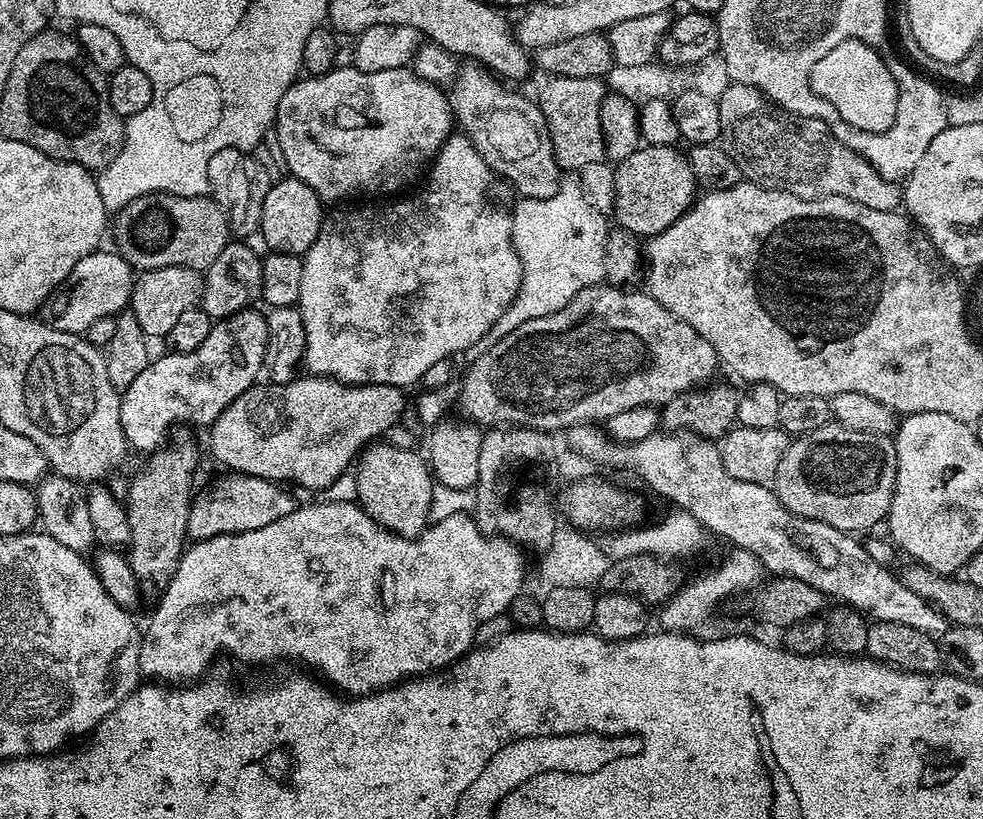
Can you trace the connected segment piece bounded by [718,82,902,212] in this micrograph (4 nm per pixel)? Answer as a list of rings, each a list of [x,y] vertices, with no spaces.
[[[735,82],[727,86],[729,88],[718,96],[719,117],[723,131],[732,132],[732,137],[723,141],[722,147],[738,162],[740,175],[747,183],[776,188],[803,200],[841,196],[870,206],[870,210],[895,212],[901,207],[901,185],[883,180],[859,151],[852,149],[851,152],[824,125],[823,119],[795,116],[775,106],[760,108],[761,94],[756,88]]]

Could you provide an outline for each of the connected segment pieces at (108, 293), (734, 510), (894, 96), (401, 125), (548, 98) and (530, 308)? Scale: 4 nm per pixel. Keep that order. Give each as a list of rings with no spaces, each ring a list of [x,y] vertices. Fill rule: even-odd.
[[[97,250],[82,258],[78,266],[70,270],[63,285],[52,293],[46,305],[46,320],[53,328],[63,332],[84,334],[98,318],[119,317],[119,312],[129,307],[134,270],[120,257],[119,252],[104,251]]]
[[[595,423],[575,424],[567,429],[568,444],[584,460],[592,464],[601,464],[604,468],[628,468],[649,488],[657,492],[664,500],[669,500],[679,511],[689,512],[700,524],[700,527],[721,536],[732,543],[733,549],[749,552],[759,560],[765,569],[769,568],[772,576],[789,576],[798,582],[806,582],[806,586],[814,586],[825,598],[836,599],[857,612],[864,613],[869,621],[898,622],[902,626],[910,626],[919,632],[939,634],[950,626],[949,620],[926,598],[914,594],[900,581],[895,571],[883,568],[850,532],[834,530],[834,526],[826,526],[826,522],[818,522],[810,518],[802,518],[790,514],[782,502],[778,502],[775,492],[766,484],[742,482],[738,478],[730,478],[722,466],[720,445],[715,439],[699,436],[693,432],[670,432],[657,430],[650,438],[642,438],[642,442],[620,444],[608,435],[603,427]]]
[[[847,39],[816,62],[811,88],[817,97],[861,133],[876,135],[895,127],[899,119],[899,92],[884,56],[860,39]]]
[[[335,67],[331,72],[324,72],[320,76],[308,76],[307,78],[297,79],[295,84],[282,94],[282,100],[278,102],[276,119],[274,121],[274,136],[276,132],[276,144],[280,147],[280,152],[284,155],[284,164],[288,167],[287,175],[293,180],[306,182],[314,194],[322,202],[328,200],[344,200],[351,192],[388,192],[384,194],[396,194],[403,184],[408,184],[416,175],[423,173],[426,168],[426,162],[431,161],[439,152],[440,147],[448,141],[448,137],[454,132],[454,117],[452,114],[452,105],[445,89],[439,84],[432,84],[428,80],[416,75],[415,71],[407,67],[395,68],[394,70],[378,70],[374,74],[366,74],[357,68],[338,68]]]
[[[553,76],[545,81],[534,99],[542,110],[544,130],[550,138],[554,158],[560,163],[561,169],[588,168],[599,160],[603,161],[604,136],[599,110],[606,95],[605,81],[565,76]]]
[[[561,179],[558,194],[550,194],[550,198],[520,198],[516,209],[511,209],[512,244],[522,266],[522,282],[518,286],[518,294],[512,305],[490,326],[486,340],[489,345],[496,345],[510,330],[518,330],[522,322],[530,322],[530,318],[546,318],[546,314],[554,314],[554,310],[562,310],[574,294],[591,284],[599,284],[605,279],[604,251],[610,239],[608,224],[604,216],[584,197],[584,188],[576,180]]]

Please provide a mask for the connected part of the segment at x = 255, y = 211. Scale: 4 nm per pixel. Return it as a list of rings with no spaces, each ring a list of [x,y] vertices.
[[[227,148],[218,150],[218,154],[210,158],[208,191],[211,199],[226,214],[229,233],[236,238],[252,238],[248,236],[255,237],[259,233],[262,202],[266,202],[266,194],[274,183],[273,177],[268,177],[267,170],[254,157],[236,148]]]

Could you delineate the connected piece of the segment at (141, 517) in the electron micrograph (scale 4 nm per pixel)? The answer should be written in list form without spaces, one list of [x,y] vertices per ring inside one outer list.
[[[184,440],[181,444],[157,448],[147,457],[144,469],[128,484],[128,521],[130,522],[130,544],[126,555],[136,575],[136,582],[145,593],[168,587],[178,570],[178,562],[184,557],[189,543],[188,515],[192,509],[192,475],[200,452]]]

